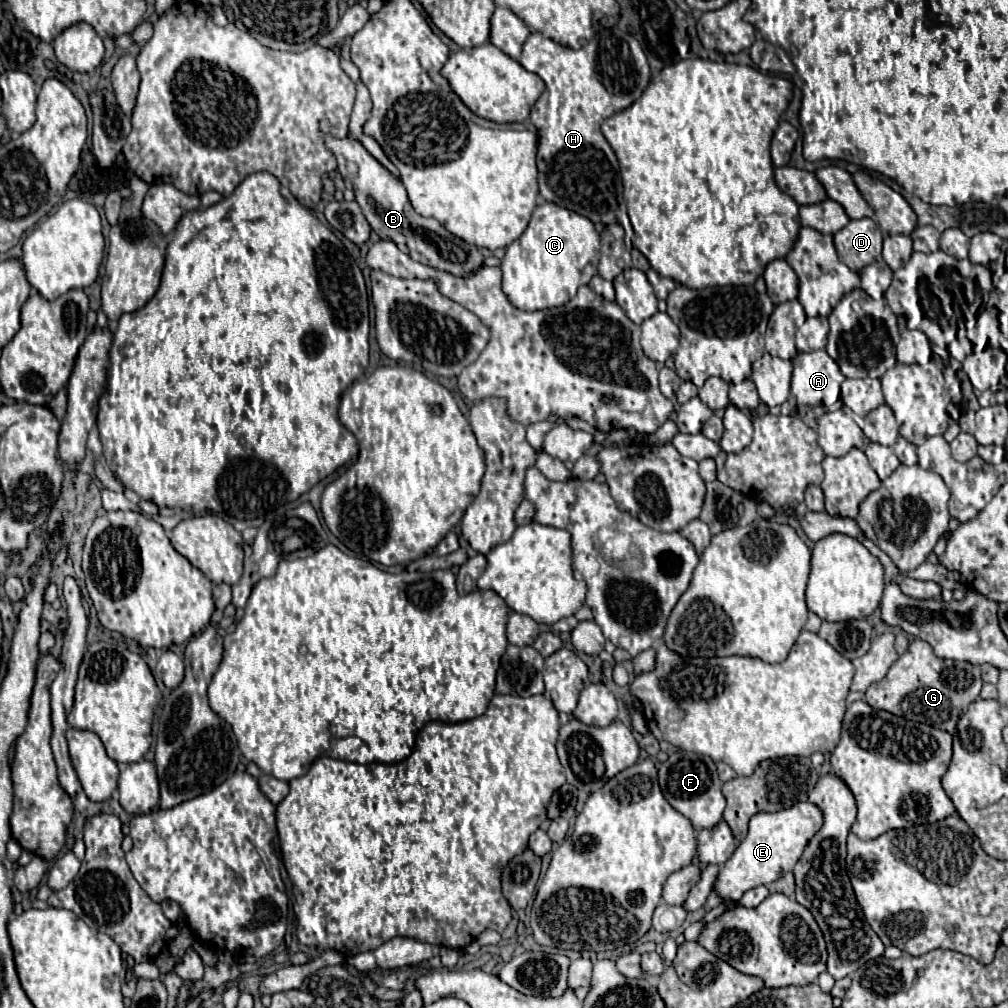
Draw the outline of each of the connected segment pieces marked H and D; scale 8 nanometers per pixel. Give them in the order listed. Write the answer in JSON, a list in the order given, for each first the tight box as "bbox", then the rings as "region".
[{"bbox":[518,30,650,226],"region":[[[604,30],[598,36],[594,36],[586,46],[580,50],[564,48],[556,44],[554,40],[542,36],[542,34],[530,34],[528,42],[524,44],[522,56],[518,60],[528,72],[538,74],[546,82],[546,90],[542,96],[536,100],[532,112],[530,112],[530,122],[538,130],[538,184],[540,184],[540,196],[546,202],[554,202],[558,206],[570,208],[592,222],[602,222],[602,224],[622,224],[628,226],[628,214],[624,212],[624,200],[622,200],[622,180],[618,172],[618,160],[610,144],[600,132],[600,124],[634,104],[646,90],[650,82],[650,68],[646,62],[646,56],[634,40],[634,36],[620,32],[620,30]]]},{"bbox":[834,218,882,272],"region":[[[870,218],[850,220],[846,228],[834,234],[834,246],[838,258],[852,272],[860,272],[882,254],[882,230]]]}]

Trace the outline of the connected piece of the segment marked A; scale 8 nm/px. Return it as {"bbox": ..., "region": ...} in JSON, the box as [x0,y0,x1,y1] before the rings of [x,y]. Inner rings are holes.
{"bbox":[791,350,846,406],"region":[[[824,350],[798,352],[792,360],[791,394],[802,406],[832,406],[840,398],[840,384],[846,380],[838,364]]]}

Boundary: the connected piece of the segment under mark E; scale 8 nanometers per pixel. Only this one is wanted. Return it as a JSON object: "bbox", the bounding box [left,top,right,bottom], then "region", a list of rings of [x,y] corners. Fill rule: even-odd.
{"bbox":[716,802,824,900],"region":[[[798,802],[780,812],[758,812],[750,818],[750,828],[746,838],[738,844],[730,860],[720,868],[716,890],[724,900],[740,900],[746,890],[752,890],[760,884],[768,886],[786,872],[792,872],[800,860],[810,838],[822,828],[824,818],[822,810],[812,802]]]}

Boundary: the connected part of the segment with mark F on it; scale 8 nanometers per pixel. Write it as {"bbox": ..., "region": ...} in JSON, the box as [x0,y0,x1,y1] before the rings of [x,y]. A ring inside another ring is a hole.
{"bbox":[658,750,726,830],"region":[[[684,750],[672,754],[664,764],[660,764],[658,784],[660,784],[662,794],[668,800],[668,804],[674,810],[678,810],[680,814],[684,814],[692,822],[694,830],[714,828],[714,824],[718,824],[722,820],[726,800],[722,796],[722,782],[718,778],[716,764],[708,756],[684,752]]]}

